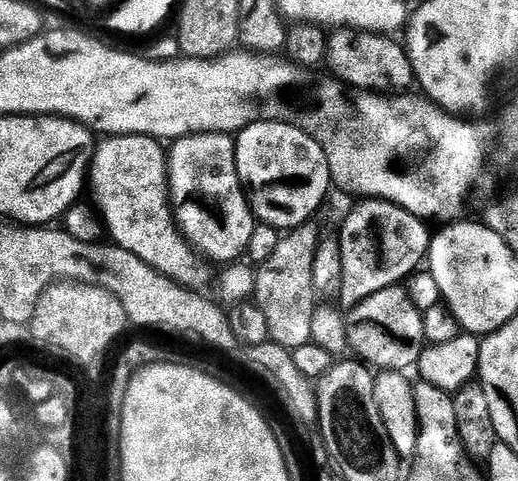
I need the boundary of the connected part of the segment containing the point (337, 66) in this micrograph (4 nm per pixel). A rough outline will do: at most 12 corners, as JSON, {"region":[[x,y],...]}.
{"region":[[338,28],[325,65],[359,92],[415,85],[401,41]]}

